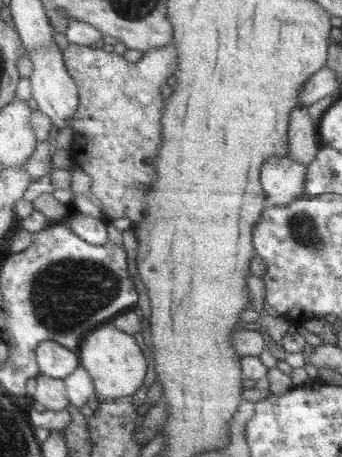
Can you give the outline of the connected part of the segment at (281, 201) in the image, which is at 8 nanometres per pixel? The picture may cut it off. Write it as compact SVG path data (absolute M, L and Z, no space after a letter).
M287 156L266 158L258 172L260 185L271 206L287 206L303 198L306 166Z

